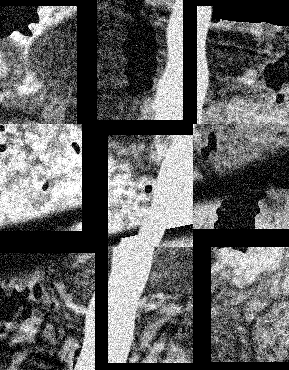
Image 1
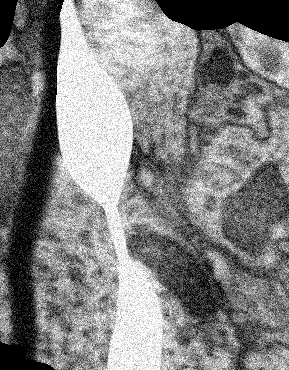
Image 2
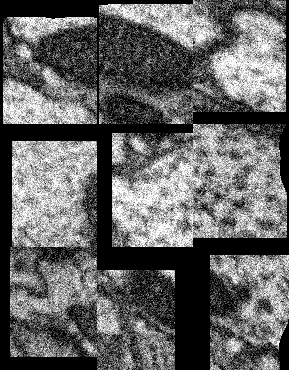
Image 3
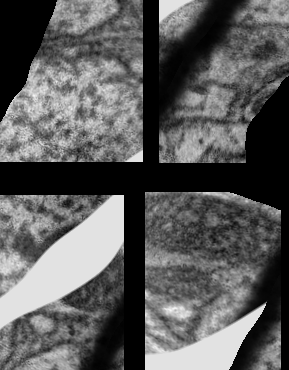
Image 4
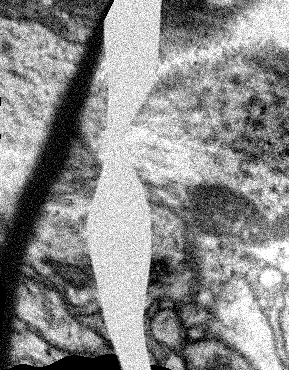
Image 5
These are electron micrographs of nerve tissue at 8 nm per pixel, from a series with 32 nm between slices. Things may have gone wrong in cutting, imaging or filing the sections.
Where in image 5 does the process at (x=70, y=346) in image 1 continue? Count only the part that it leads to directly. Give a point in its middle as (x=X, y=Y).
(x=164, y=328)

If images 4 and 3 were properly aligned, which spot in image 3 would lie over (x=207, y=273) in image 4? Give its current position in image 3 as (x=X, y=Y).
(x=109, y=92)

